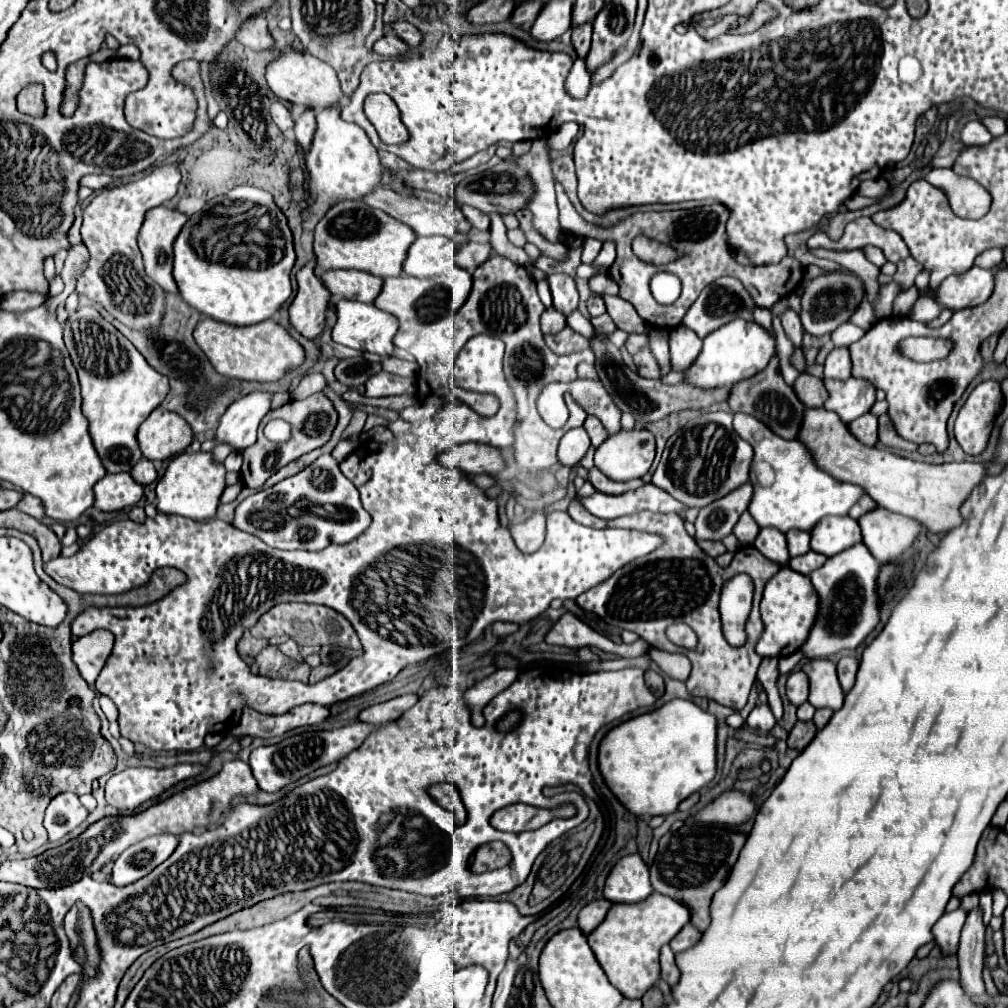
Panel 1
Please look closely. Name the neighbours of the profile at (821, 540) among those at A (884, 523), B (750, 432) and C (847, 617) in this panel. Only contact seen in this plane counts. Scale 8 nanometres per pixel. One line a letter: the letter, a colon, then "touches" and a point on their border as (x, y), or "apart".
A: touches (860, 530)
B: touches (827, 517)
C: touches (845, 549)

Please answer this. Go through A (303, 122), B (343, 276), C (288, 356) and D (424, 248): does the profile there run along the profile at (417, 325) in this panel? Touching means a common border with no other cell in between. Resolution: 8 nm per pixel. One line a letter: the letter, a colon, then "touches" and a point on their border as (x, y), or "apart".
A: apart
B: touches (380, 292)
C: apart
D: touches (418, 276)

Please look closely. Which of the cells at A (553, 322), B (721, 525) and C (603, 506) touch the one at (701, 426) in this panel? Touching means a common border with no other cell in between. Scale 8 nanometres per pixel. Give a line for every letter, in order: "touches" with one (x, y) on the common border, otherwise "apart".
A: apart
B: touches (725, 495)
C: touches (671, 495)

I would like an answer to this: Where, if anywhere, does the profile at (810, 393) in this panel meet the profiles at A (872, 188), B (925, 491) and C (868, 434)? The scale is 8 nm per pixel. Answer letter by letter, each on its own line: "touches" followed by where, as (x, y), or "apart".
A: apart
B: touches (815, 407)
C: apart

